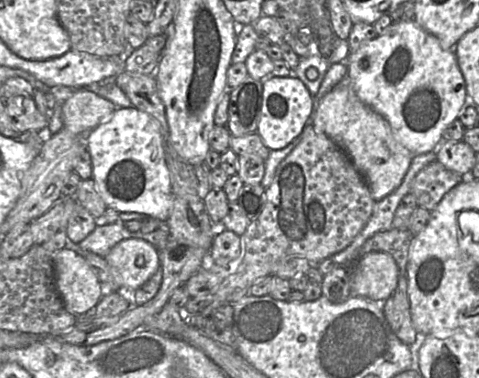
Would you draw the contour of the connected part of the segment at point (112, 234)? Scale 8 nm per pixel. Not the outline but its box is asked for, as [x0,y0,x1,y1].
[78,221,167,257]

